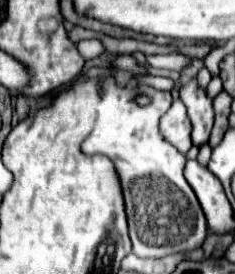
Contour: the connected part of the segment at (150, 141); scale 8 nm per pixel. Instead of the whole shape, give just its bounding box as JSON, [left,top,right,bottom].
[81,78,207,258]

